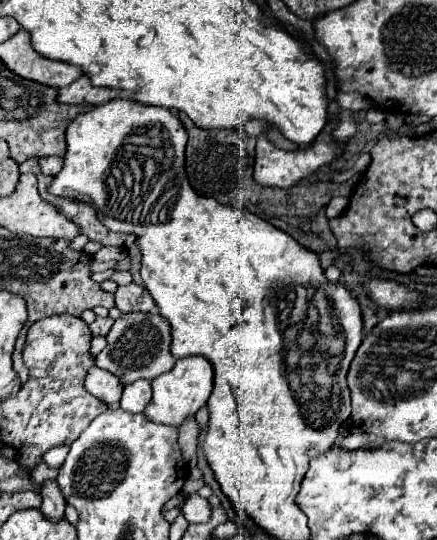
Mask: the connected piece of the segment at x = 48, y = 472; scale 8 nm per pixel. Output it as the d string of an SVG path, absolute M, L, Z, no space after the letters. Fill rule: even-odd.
M40 464L40 466L36 466L36 468L30 472L30 480L36 482L36 484L42 484L42 480L56 478L56 474L58 474L56 468L50 468L48 464Z

